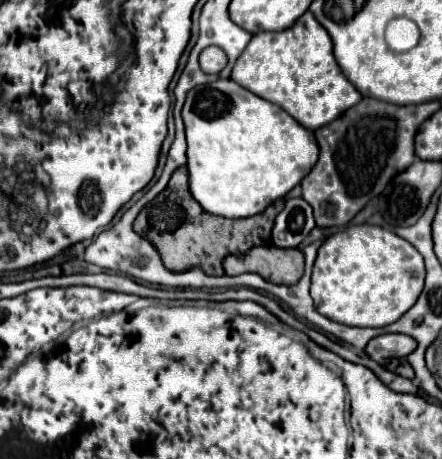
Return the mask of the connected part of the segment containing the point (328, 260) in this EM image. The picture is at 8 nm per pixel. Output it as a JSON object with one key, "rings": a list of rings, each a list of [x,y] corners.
{"rings":[[[350,226],[318,248],[310,294],[316,310],[334,322],[380,328],[396,322],[416,304],[424,274],[424,258],[408,240],[382,226]]]}

